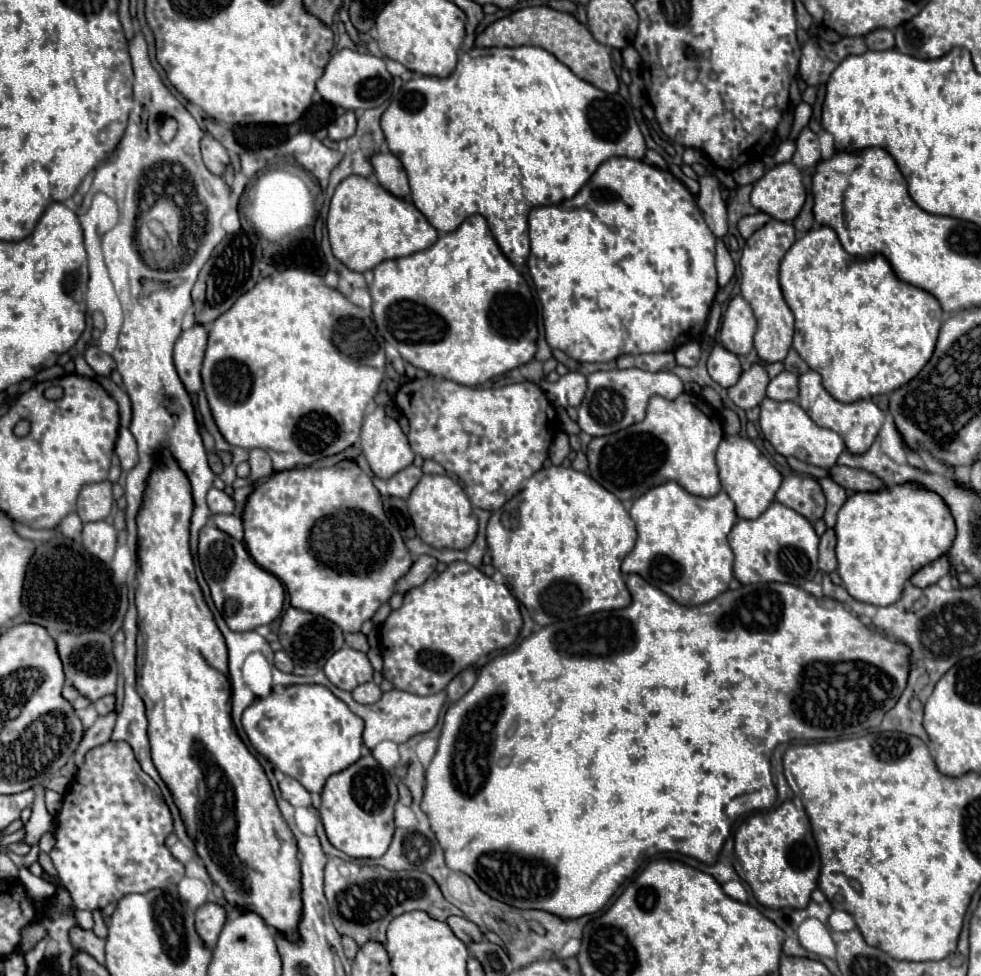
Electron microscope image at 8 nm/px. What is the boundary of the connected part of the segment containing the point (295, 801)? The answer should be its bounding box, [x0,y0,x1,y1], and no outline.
[280,776,310,806]

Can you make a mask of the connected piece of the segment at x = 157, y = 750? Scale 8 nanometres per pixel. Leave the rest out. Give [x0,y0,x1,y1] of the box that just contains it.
[136,460,302,942]

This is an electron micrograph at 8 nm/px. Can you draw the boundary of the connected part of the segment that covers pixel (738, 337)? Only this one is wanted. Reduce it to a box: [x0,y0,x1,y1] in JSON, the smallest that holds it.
[720,296,756,354]

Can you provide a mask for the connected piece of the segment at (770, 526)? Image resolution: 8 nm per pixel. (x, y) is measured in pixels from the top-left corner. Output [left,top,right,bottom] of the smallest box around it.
[728,502,818,586]

